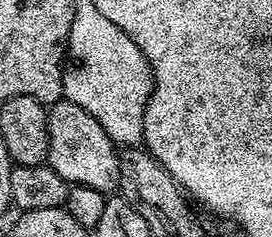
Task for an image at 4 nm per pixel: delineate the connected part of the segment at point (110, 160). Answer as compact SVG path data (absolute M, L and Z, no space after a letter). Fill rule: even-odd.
M66 100L55 101L48 109L48 160L46 164L69 186L94 187L94 191L111 194L119 186L118 163L120 155L117 145L102 131L102 123L94 119L78 103Z

